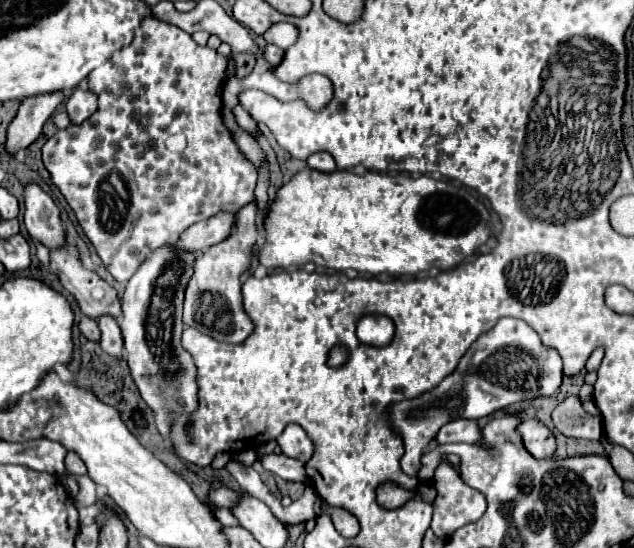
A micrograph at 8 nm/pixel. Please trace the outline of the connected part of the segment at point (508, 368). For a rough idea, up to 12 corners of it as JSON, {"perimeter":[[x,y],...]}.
{"perimeter":[[518,318],[484,332],[458,368],[386,410],[402,470],[450,420],[550,396],[562,358]]}

